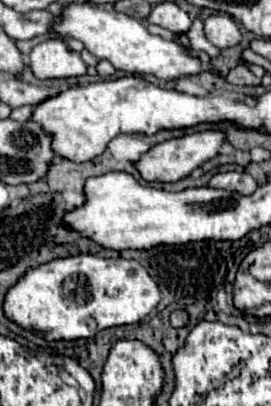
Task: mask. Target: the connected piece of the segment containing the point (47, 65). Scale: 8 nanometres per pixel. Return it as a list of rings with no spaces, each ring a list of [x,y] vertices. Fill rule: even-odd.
[[[49,38],[39,42],[29,54],[29,68],[39,80],[83,76],[87,72],[79,52],[69,50],[63,44],[63,38]]]

